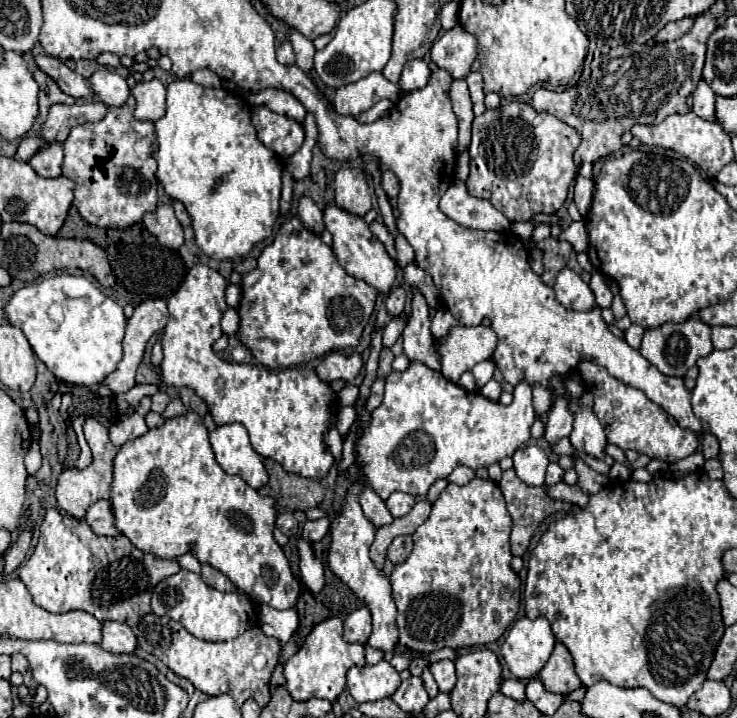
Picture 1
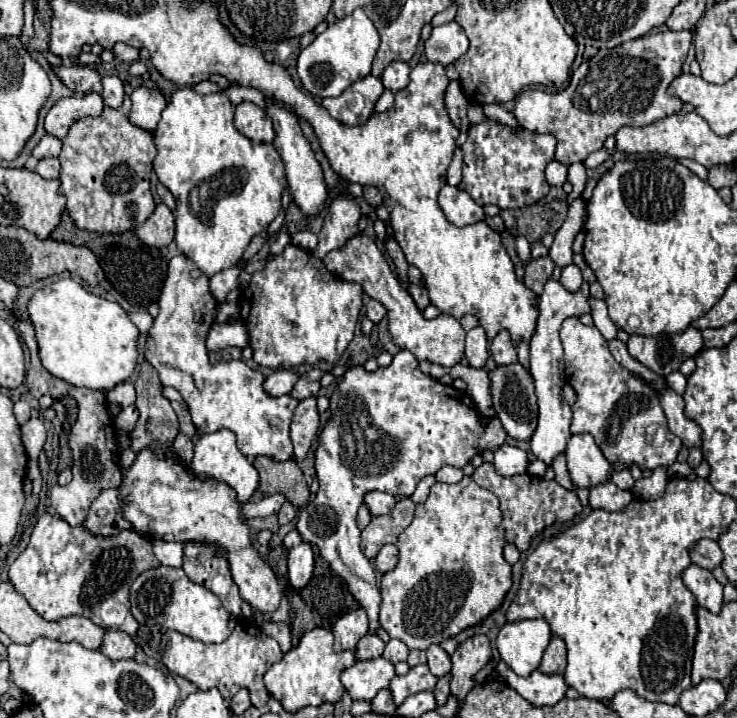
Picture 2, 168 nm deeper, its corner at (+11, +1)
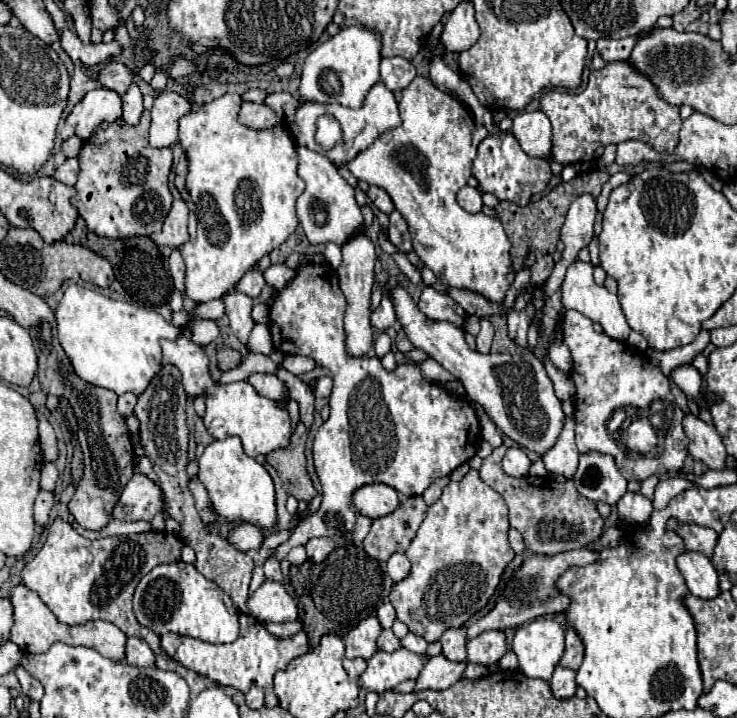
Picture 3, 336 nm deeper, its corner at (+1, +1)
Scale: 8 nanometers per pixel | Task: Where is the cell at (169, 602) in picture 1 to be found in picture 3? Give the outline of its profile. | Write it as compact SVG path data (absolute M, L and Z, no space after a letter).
M185 562L159 564L145 574L135 588L133 612L141 626L151 628L159 636L175 632L211 644L229 644L239 636L239 620L237 614L227 610L225 592L215 582L199 574L193 564Z

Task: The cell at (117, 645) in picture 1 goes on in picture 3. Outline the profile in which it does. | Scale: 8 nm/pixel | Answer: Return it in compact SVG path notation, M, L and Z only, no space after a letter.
M131 636L127 640L127 664L133 664L133 666L155 666L155 654L153 650L149 648L149 644L143 640L143 638L137 638L137 636Z

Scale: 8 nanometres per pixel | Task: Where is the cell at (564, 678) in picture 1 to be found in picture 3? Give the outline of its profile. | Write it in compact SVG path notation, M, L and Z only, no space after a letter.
M567 628L565 630L565 654L559 664L573 668L573 670L579 670L579 666L583 662L583 654L585 654L583 640L579 638L579 634L573 628Z

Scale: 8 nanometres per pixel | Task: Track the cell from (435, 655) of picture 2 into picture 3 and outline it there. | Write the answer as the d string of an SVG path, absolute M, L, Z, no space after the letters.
M459 626L459 628L447 628L441 636L441 644L443 644L443 654L453 660L453 662L463 662L467 658L465 652L465 644L467 644L467 628Z

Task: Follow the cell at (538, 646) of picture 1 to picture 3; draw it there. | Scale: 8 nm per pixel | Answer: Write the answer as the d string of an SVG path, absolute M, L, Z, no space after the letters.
M535 618L517 628L511 648L525 676L551 680L565 650L565 630L553 618Z

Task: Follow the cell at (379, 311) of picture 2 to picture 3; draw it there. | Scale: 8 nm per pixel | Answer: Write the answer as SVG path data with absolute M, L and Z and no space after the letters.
M383 294L381 304L371 314L371 326L383 332L383 330L391 328L393 324L395 324L395 308L393 308L393 302L389 300L389 296Z

